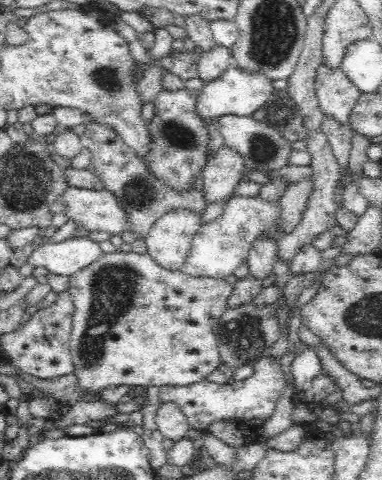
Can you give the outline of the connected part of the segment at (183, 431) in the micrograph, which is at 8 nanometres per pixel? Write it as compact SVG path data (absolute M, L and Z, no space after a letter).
M174 402L159 403L155 422L164 439L178 442L191 435L191 427L186 416Z

